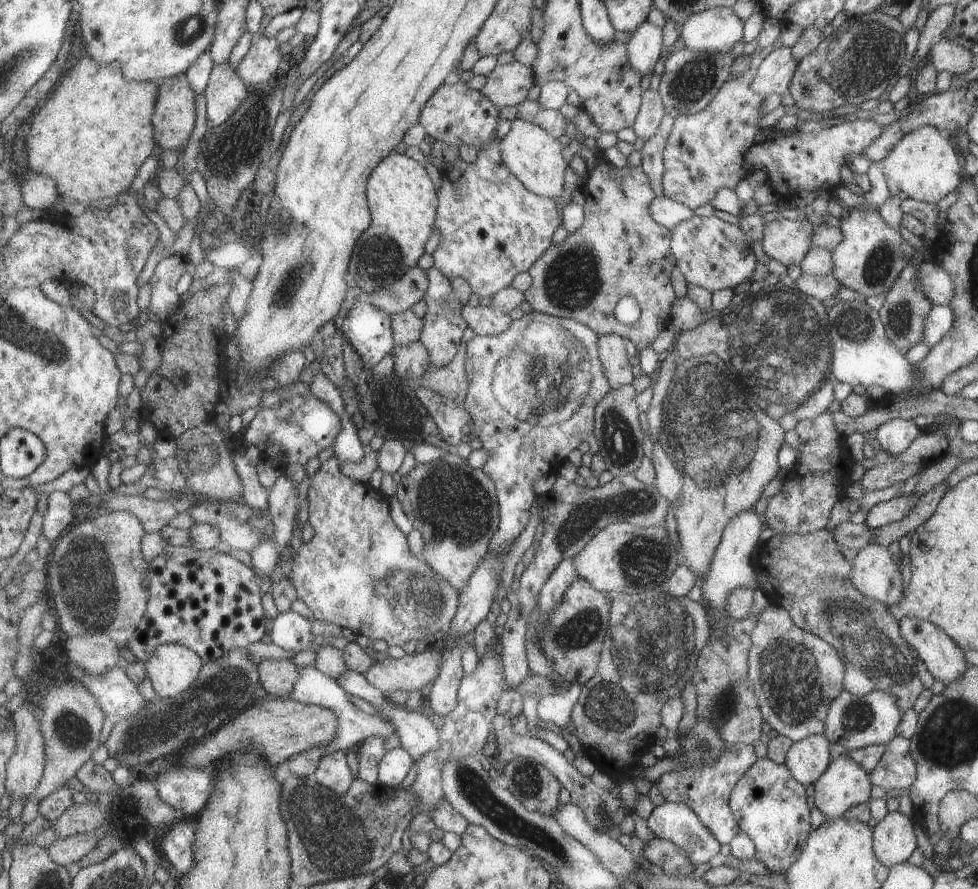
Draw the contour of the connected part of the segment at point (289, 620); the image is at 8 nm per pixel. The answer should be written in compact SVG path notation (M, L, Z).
M291 610L276 616L269 634L273 643L297 653L311 649L315 640L311 632L311 621Z

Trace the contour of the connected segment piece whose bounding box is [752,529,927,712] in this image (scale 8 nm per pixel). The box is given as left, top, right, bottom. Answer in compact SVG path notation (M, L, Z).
M819 529L807 534L775 533L758 546L757 560L753 562L759 590L765 593L771 604L786 609L797 628L822 637L838 653L845 665L844 689L854 694L865 694L869 691L884 691L894 697L901 712L915 708L919 696L927 692L923 688L923 676L919 676L919 653L903 638L899 620L890 613L886 605L863 596L851 584L851 562L845 560L841 547L834 541L832 531Z

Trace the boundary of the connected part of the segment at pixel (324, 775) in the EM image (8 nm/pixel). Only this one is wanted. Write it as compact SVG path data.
M346 750L325 753L314 776L317 782L324 787L334 788L340 795L344 795L355 780L347 762L347 753Z

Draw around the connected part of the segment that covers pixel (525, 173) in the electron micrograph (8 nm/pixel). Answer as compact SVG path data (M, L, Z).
M516 118L501 148L507 166L523 181L527 190L556 200L565 192L565 170L568 164L563 158L564 147L547 129Z

